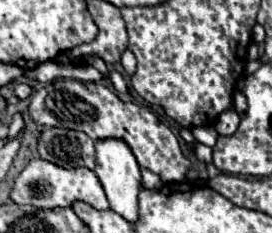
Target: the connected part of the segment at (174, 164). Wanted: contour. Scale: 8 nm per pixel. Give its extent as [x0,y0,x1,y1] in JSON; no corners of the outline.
[29,78,193,184]

